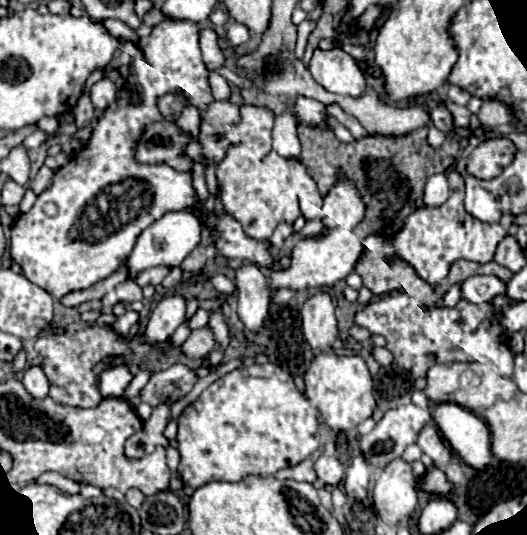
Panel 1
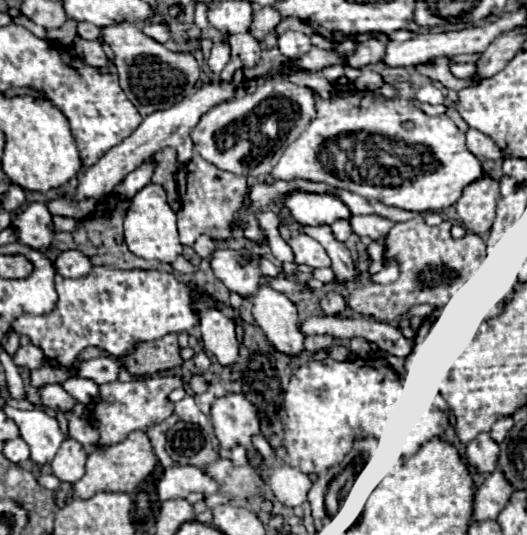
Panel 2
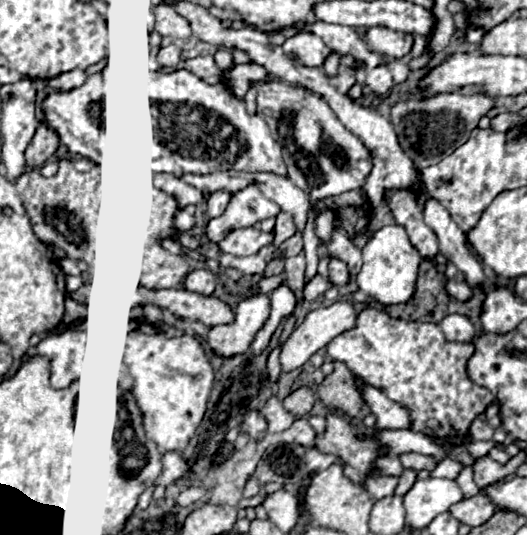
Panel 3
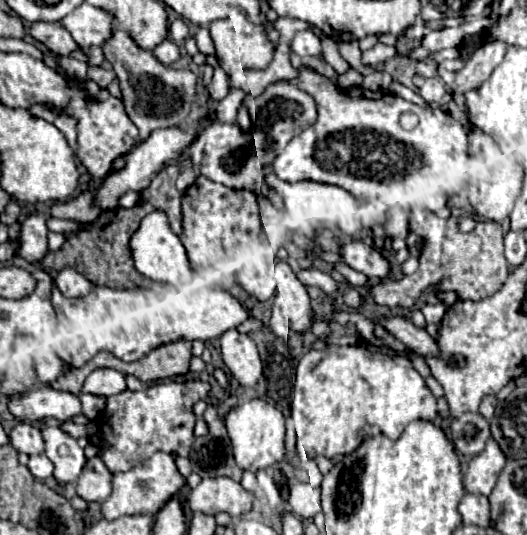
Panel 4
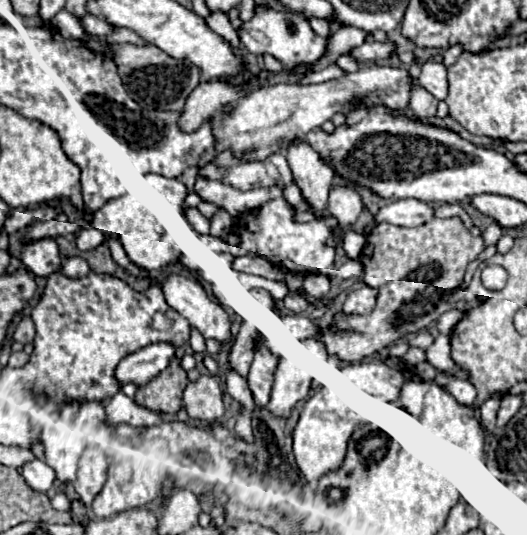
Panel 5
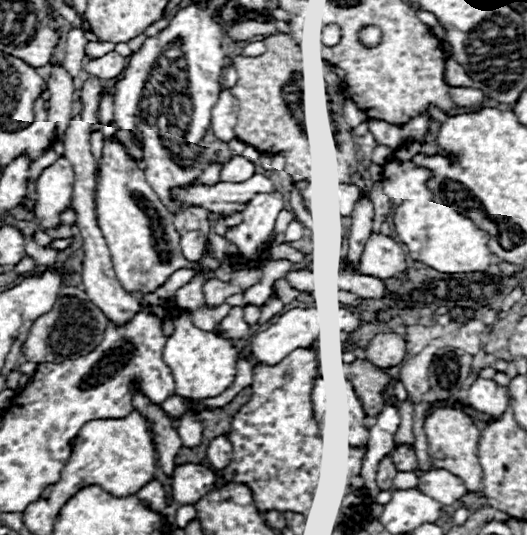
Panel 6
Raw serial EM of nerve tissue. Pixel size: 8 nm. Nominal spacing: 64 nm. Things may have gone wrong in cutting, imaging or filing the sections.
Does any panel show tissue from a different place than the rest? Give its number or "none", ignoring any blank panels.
none

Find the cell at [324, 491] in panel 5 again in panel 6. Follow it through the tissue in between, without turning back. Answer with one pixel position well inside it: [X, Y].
[519, 196]

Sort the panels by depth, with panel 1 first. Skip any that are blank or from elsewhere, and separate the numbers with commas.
1, 4, 2, 3, 6, 5

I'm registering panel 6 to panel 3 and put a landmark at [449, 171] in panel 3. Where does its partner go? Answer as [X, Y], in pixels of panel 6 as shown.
[92, 367]

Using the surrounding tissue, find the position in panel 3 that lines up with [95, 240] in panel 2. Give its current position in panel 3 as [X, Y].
[441, 299]

